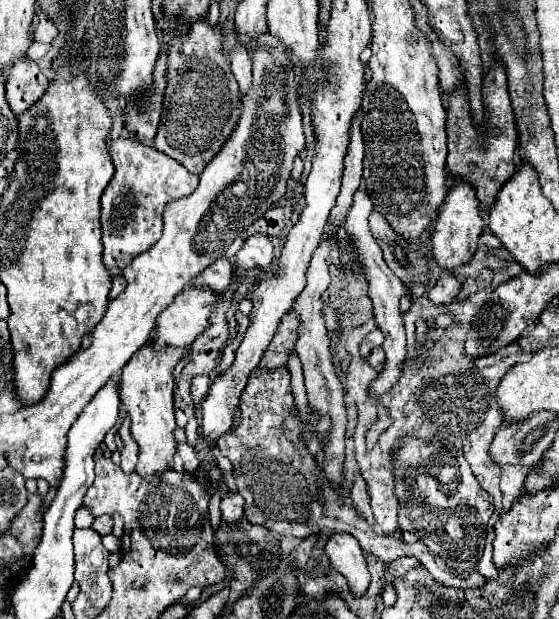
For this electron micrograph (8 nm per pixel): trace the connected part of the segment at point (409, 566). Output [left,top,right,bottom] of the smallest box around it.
[389,556,421,576]

